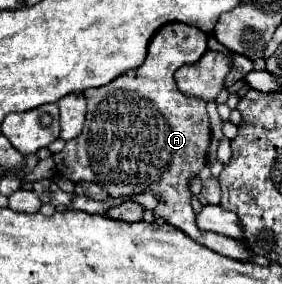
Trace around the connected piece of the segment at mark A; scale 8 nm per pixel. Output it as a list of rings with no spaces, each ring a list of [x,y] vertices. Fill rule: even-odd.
[[[168,23],[156,31],[156,35],[150,41],[148,47],[148,57],[146,61],[130,71],[114,79],[112,83],[96,89],[86,89],[84,97],[88,101],[88,117],[84,123],[82,133],[66,141],[66,147],[60,153],[54,153],[52,159],[56,163],[56,173],[60,177],[66,177],[74,183],[78,181],[90,181],[98,183],[104,187],[112,197],[122,197],[122,195],[132,195],[132,193],[154,193],[158,197],[158,207],[154,209],[154,215],[164,219],[166,223],[182,229],[186,235],[190,235],[194,241],[202,243],[204,247],[230,257],[238,261],[250,261],[248,249],[224,235],[218,233],[208,233],[198,229],[196,225],[196,213],[190,205],[192,193],[190,193],[190,181],[200,173],[200,169],[206,165],[208,157],[208,147],[212,141],[212,129],[206,113],[206,101],[200,101],[200,97],[184,97],[180,89],[176,87],[174,81],[174,71],[180,65],[198,61],[204,51],[208,49],[206,45],[206,33],[202,33],[196,27],[182,25],[182,23]]]

